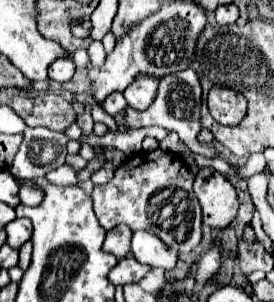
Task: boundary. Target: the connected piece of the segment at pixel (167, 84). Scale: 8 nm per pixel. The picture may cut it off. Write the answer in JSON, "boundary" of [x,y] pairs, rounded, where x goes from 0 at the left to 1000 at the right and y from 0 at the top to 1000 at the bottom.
{"boundary":[[[682,225],[639,252],[602,252],[580,272],[580,311],[558,331],[558,344],[529,371],[500,371],[485,358],[464,358],[456,371],[456,404],[471,424],[529,424],[529,417],[588,417],[609,430],[639,430],[653,457],[690,483],[697,503],[734,510],[748,523],[785,523],[785,490],[777,483],[741,483],[719,470],[719,444],[734,430],[726,417],[726,377],[734,377],[734,278],[704,225]]]}

